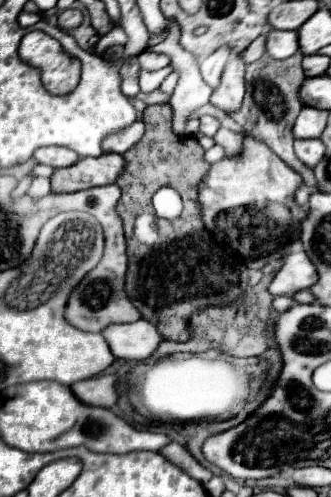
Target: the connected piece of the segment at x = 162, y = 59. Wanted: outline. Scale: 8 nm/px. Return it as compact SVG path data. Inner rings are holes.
M146 49L146 51L142 51L142 53L138 55L138 63L140 63L140 67L146 69L146 71L162 69L162 67L168 65L168 61L170 61L168 55L156 53L156 51L150 51L150 49Z

